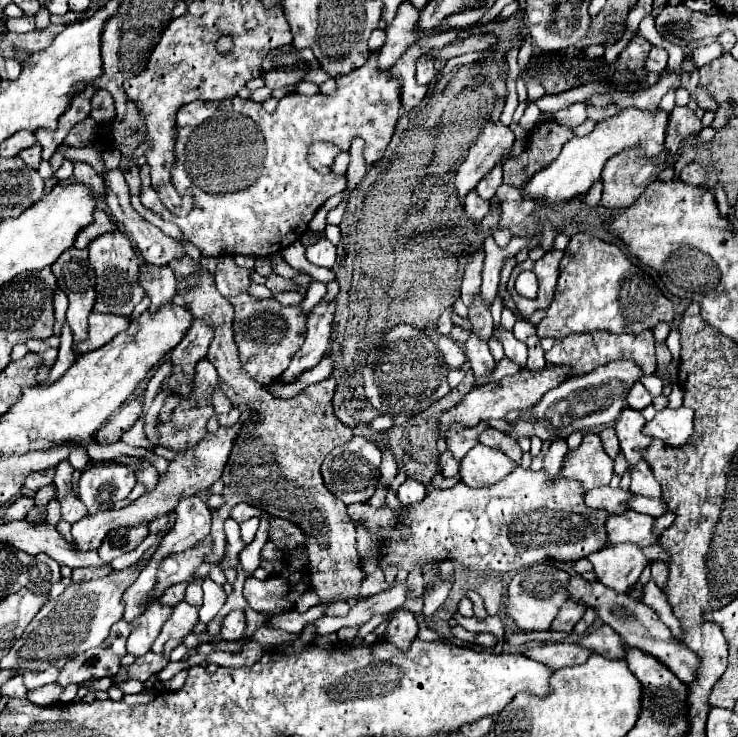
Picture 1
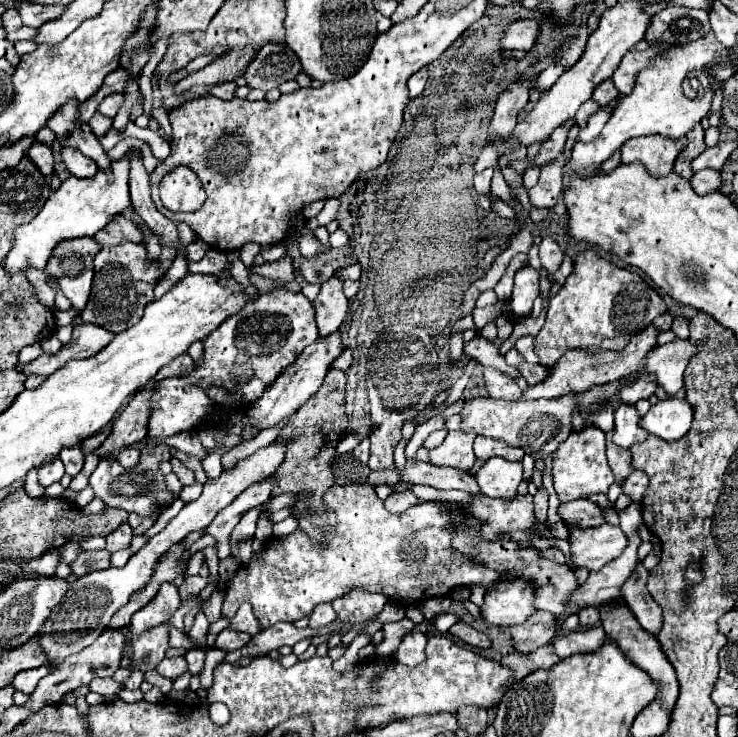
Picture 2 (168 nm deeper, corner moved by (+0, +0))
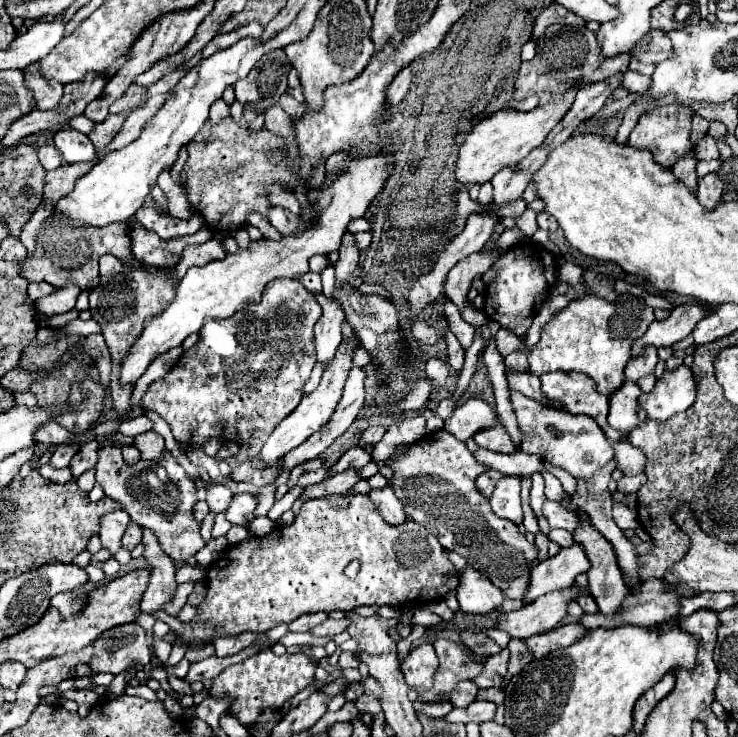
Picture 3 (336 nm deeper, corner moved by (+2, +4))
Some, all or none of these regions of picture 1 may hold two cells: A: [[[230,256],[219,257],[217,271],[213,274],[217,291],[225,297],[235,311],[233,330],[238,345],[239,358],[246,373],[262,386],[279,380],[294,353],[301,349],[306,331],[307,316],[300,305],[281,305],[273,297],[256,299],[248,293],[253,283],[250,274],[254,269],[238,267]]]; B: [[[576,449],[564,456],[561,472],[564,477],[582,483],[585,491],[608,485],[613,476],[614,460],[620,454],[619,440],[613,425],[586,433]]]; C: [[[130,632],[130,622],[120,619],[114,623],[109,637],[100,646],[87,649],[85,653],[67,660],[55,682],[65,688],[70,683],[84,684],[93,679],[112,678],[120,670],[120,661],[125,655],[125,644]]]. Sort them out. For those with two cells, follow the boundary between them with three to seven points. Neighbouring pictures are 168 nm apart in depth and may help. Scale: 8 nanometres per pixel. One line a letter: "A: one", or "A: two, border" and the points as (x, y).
A: one
B: two, border (597, 431), (596, 433), (599, 436), (603, 450), (612, 460)
C: one

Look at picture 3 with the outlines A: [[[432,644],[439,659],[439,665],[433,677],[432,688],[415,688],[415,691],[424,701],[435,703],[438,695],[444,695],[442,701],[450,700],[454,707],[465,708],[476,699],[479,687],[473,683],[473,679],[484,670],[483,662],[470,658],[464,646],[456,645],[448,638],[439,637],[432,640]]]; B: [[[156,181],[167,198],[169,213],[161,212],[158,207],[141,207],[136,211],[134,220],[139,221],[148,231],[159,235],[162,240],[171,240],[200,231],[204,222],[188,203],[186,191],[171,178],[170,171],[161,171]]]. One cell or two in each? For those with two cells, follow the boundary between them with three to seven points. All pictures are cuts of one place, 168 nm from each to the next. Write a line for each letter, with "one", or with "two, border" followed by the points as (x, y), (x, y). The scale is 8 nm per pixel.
A: two, border (472, 681), (461, 681), (453, 689), (449, 699)
B: two, border (168, 214), (175, 218), (188, 218), (195, 214)

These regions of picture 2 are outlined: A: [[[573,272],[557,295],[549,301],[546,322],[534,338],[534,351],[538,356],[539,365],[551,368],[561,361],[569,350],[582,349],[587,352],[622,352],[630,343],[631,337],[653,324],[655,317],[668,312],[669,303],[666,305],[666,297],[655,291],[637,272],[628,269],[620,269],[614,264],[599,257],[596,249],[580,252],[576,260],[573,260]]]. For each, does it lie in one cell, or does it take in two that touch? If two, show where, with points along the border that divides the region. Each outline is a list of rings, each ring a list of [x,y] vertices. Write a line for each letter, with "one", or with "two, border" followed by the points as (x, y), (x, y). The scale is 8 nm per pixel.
A: one

